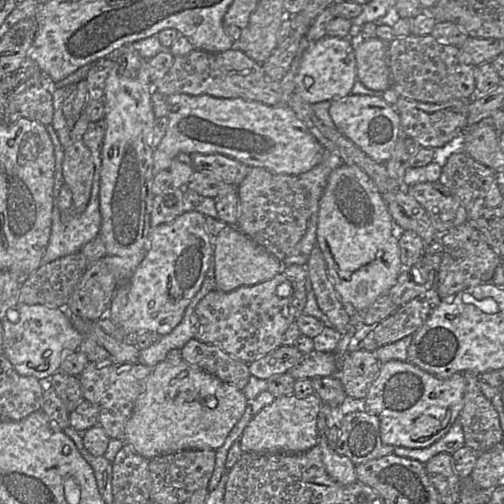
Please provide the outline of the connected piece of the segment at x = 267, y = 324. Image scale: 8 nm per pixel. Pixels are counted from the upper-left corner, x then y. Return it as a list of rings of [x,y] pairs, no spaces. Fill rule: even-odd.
[[[279,273],[270,280],[267,280],[267,281],[261,282],[259,284],[252,285],[252,286],[241,286],[230,292],[222,292],[221,290],[218,290],[218,289],[212,290],[196,306],[196,309],[195,309],[196,324],[195,324],[194,338],[196,338],[197,340],[199,340],[205,344],[217,346],[220,349],[222,349],[224,352],[226,352],[227,354],[229,354],[229,355],[233,356],[234,358],[237,358],[247,364],[255,361],[258,358],[265,356],[266,354],[275,350],[276,348],[281,346],[282,338],[283,338],[285,331],[288,329],[288,327],[290,326],[291,323],[295,322],[296,316],[299,313],[294,308],[293,303],[292,303],[292,298],[293,298],[293,287],[292,286],[291,286],[292,295],[285,297],[285,298],[279,297],[277,295],[276,290],[277,290],[278,286],[280,286],[281,284],[284,284],[284,283],[290,283],[290,281],[287,279],[287,277],[284,274]]]

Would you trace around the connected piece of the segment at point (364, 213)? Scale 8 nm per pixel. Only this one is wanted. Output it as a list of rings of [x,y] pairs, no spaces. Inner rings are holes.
[[[343,164],[329,175],[320,199],[316,245],[320,248],[334,289],[347,309],[364,312],[379,296],[387,294],[404,269],[395,227],[387,205],[371,178],[358,166]]]

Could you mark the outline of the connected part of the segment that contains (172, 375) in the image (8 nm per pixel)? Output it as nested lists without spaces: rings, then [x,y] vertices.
[[[164,360],[151,369],[145,390],[138,397],[126,424],[124,441],[148,460],[183,450],[217,450],[243,416],[248,403],[243,391],[234,385],[223,382],[183,360],[179,364]]]

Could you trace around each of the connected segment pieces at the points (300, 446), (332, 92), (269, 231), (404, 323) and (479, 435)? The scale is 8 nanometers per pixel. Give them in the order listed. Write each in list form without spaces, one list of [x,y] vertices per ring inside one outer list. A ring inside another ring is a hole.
[[[314,393],[303,399],[295,395],[275,398],[274,401],[254,415],[240,436],[243,453],[255,454],[301,454],[318,444],[317,418],[322,406]]]
[[[325,36],[311,43],[300,57],[295,76],[296,93],[310,105],[333,101],[352,94],[356,80],[355,41],[350,38]]]
[[[250,168],[245,179],[237,186],[237,194],[240,212],[235,227],[283,262],[304,236],[309,220],[309,199],[298,176]]]
[[[417,297],[376,325],[359,326],[350,340],[348,351],[375,352],[379,347],[413,334],[424,324],[434,305],[425,297]]]
[[[469,371],[462,375],[464,404],[459,422],[462,425],[465,446],[480,454],[502,443],[500,419],[491,401],[478,387],[479,376]]]

